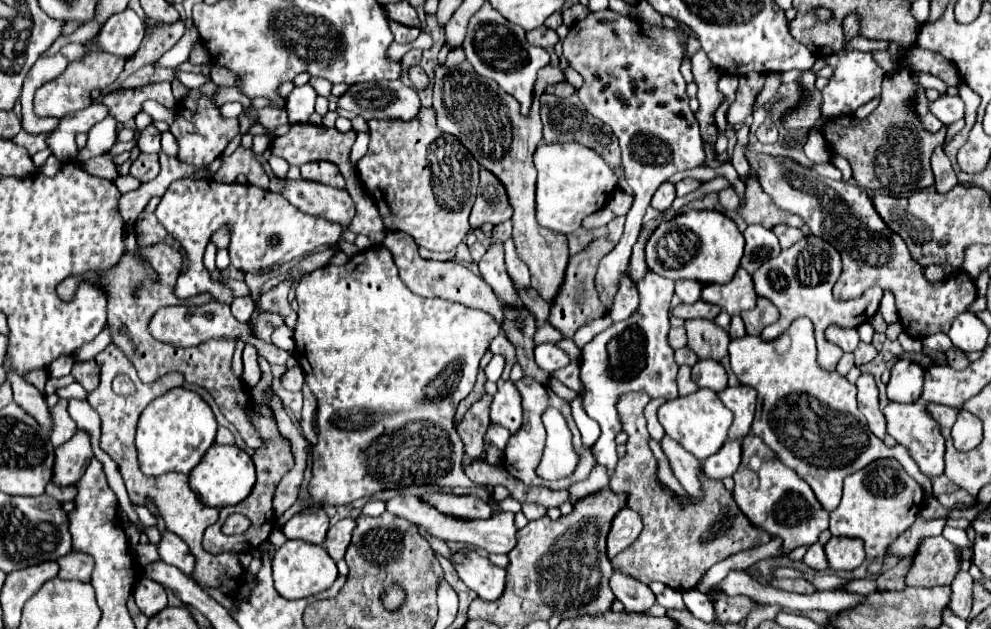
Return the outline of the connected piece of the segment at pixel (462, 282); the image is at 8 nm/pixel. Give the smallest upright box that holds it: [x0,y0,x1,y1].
[382,231,504,323]

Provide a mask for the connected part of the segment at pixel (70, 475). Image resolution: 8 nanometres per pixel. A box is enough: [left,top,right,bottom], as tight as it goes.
[52,429,92,487]

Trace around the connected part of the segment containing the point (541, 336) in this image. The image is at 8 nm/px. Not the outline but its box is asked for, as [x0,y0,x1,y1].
[536,323,564,345]

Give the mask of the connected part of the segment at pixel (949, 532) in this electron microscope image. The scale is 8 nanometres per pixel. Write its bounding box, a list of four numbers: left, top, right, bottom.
[942,526,970,549]

